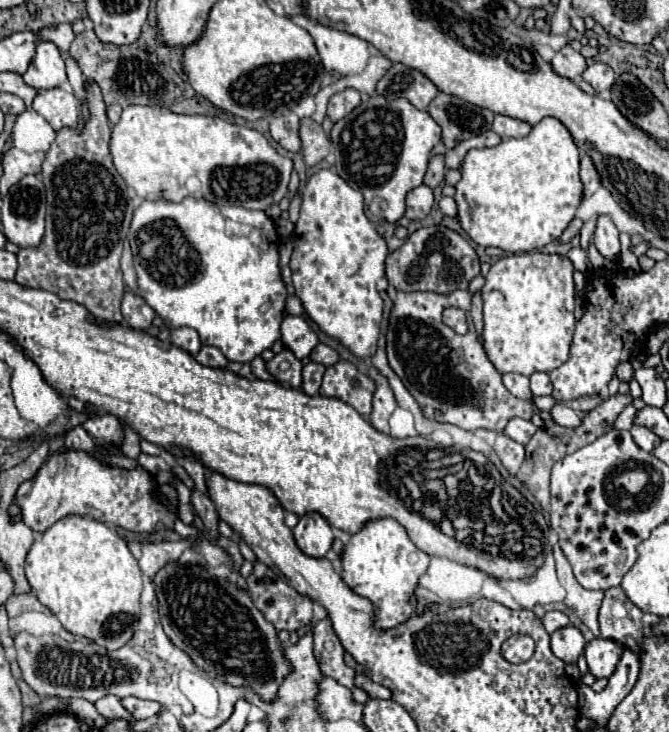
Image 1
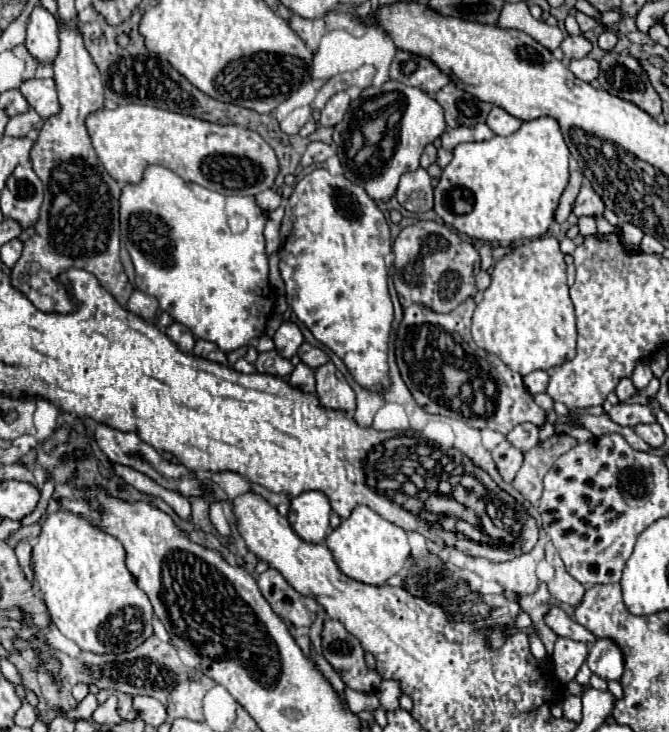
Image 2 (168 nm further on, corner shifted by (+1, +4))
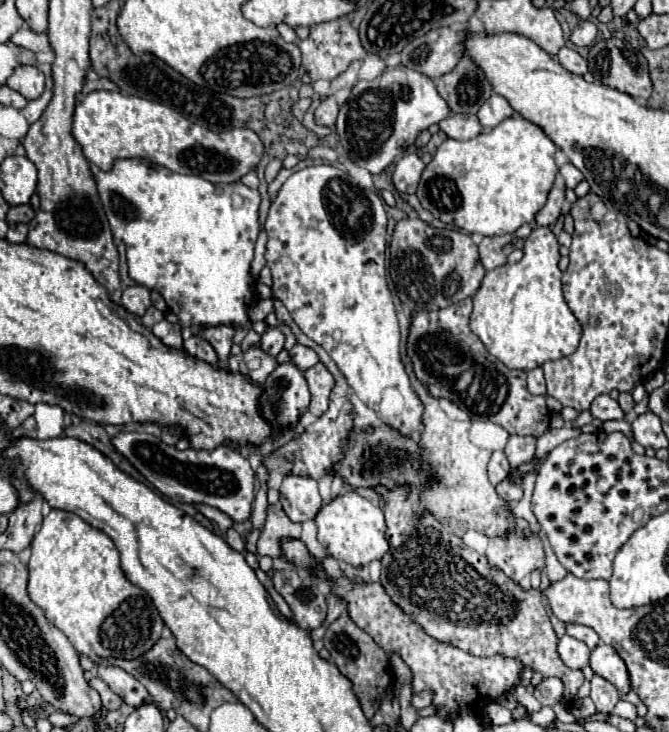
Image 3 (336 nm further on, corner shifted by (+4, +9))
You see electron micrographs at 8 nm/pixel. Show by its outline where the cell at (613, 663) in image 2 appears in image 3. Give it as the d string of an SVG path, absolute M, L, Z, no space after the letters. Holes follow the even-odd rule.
M599 643L591 651L591 669L603 679L607 679L611 685L615 685L621 695L631 691L629 671L625 667L625 661L619 657L619 653L611 645Z

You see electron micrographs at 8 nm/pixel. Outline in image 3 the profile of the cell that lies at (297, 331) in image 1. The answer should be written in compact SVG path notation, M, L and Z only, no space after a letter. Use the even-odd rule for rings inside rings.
M269 327L261 335L261 349L271 357L275 357L279 351L283 351L283 343L285 343L285 335L277 327Z

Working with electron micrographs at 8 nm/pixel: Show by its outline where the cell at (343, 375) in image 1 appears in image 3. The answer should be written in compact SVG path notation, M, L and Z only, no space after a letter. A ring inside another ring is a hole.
M317 363L313 365L311 369L307 369L305 373L305 379L309 383L309 391L311 391L311 405L309 405L309 411L319 417L327 411L327 405L329 405L329 393L333 389L333 377L331 373L325 369L323 363Z

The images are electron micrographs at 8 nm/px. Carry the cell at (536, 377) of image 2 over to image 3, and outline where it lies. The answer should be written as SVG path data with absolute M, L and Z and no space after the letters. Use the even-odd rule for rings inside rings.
M541 367L527 373L527 389L533 395L545 395L545 379L543 379L543 369Z

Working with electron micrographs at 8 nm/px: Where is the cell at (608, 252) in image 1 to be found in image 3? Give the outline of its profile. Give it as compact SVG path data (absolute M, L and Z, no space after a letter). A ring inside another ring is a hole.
M565 163L565 165L561 165L559 167L559 173L563 175L563 179L565 179L565 185L569 187L569 189L575 189L575 185L583 179L583 175L581 175L581 171L577 169L577 167L573 167L571 163Z

